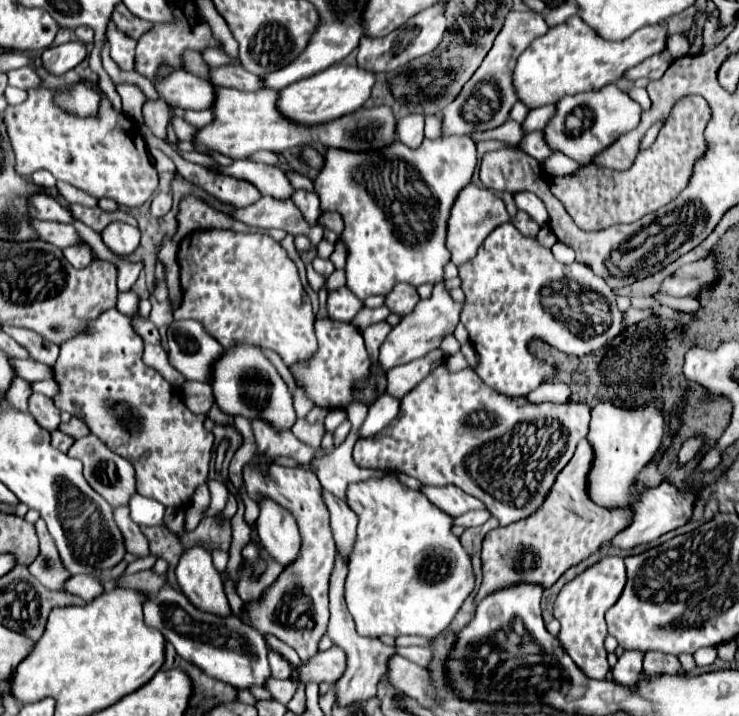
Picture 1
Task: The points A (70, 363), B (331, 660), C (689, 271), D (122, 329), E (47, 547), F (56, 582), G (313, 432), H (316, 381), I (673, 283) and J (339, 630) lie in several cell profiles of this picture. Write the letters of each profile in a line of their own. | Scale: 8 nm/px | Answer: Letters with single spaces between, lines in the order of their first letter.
A D
B
C I
E F
G
H
J

